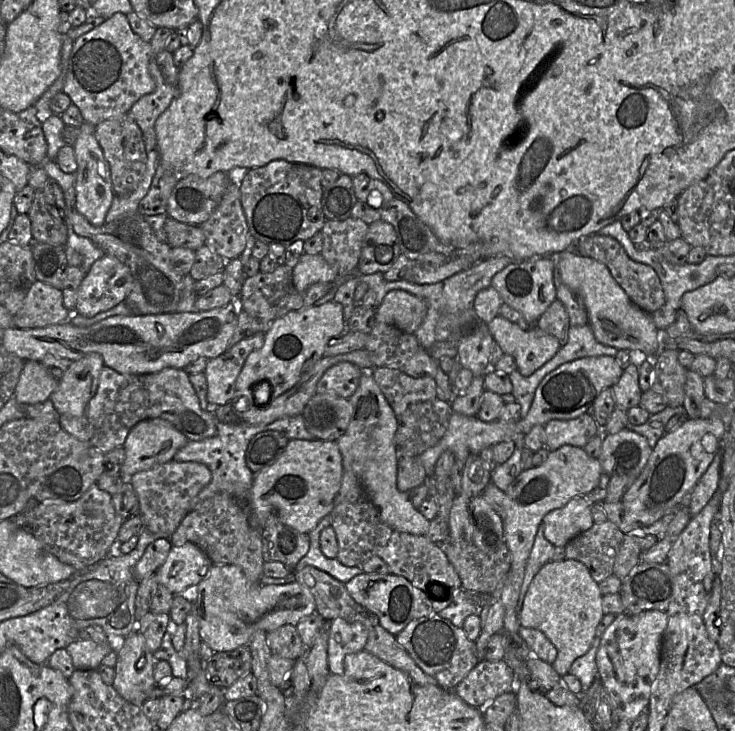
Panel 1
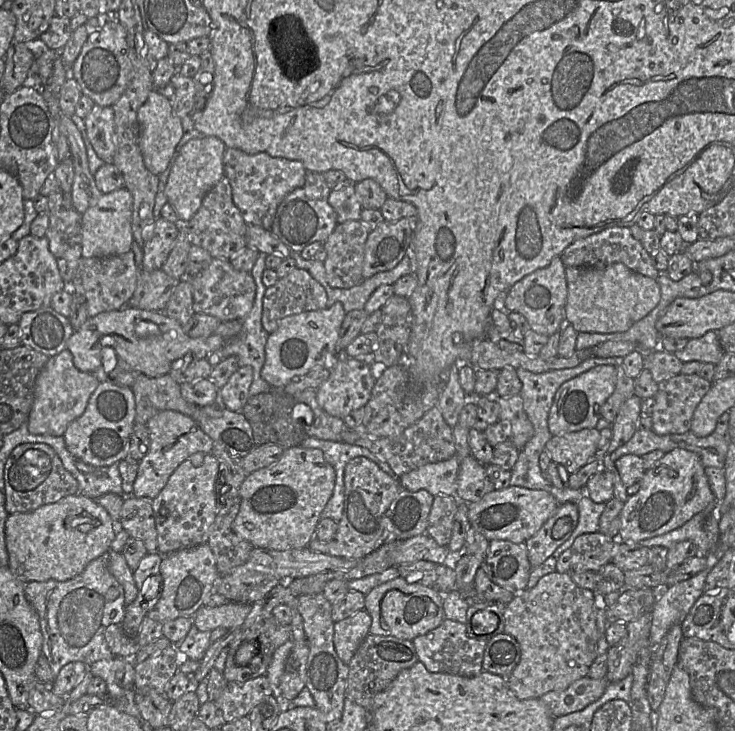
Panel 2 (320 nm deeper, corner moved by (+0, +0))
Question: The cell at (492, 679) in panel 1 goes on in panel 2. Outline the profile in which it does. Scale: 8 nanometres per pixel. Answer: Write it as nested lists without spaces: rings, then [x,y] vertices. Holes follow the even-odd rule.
[[[554,571],[542,576],[532,588],[512,592],[513,599],[506,604],[504,632],[516,639],[520,646],[520,661],[506,678],[509,688],[519,699],[540,698],[551,691],[562,691],[573,682],[587,676],[597,657],[600,633],[596,624],[597,593],[579,587],[568,573]]]

